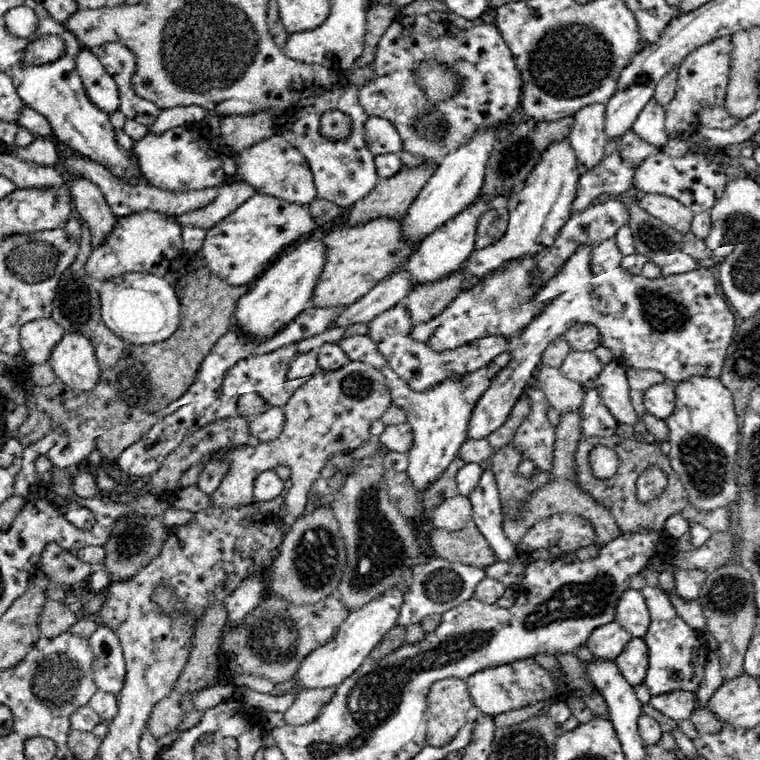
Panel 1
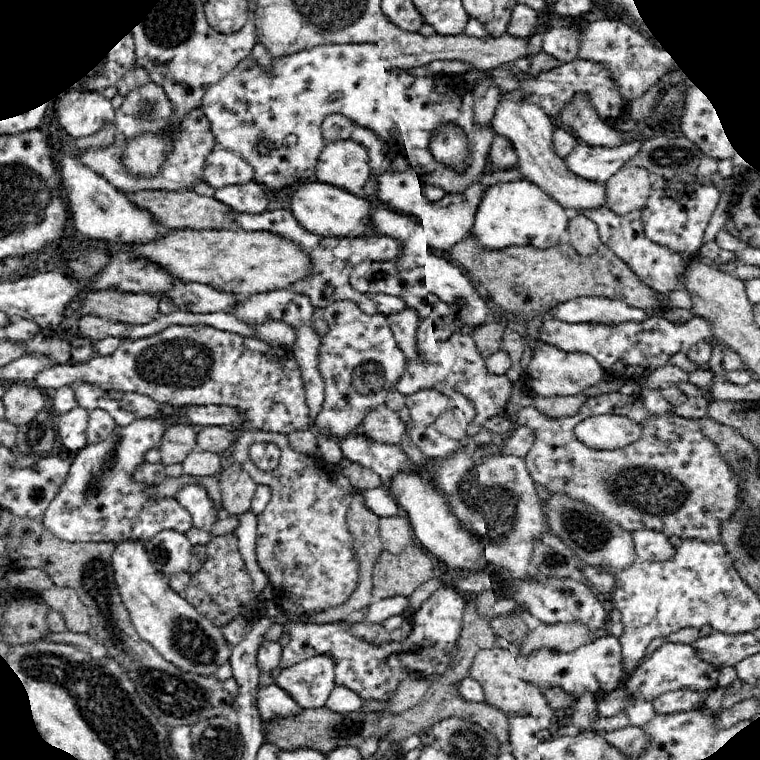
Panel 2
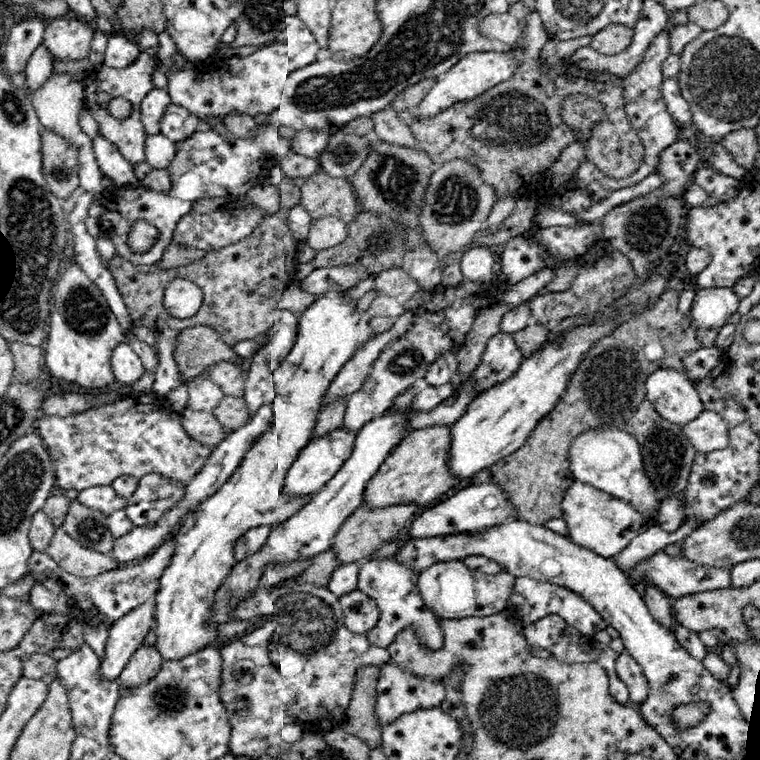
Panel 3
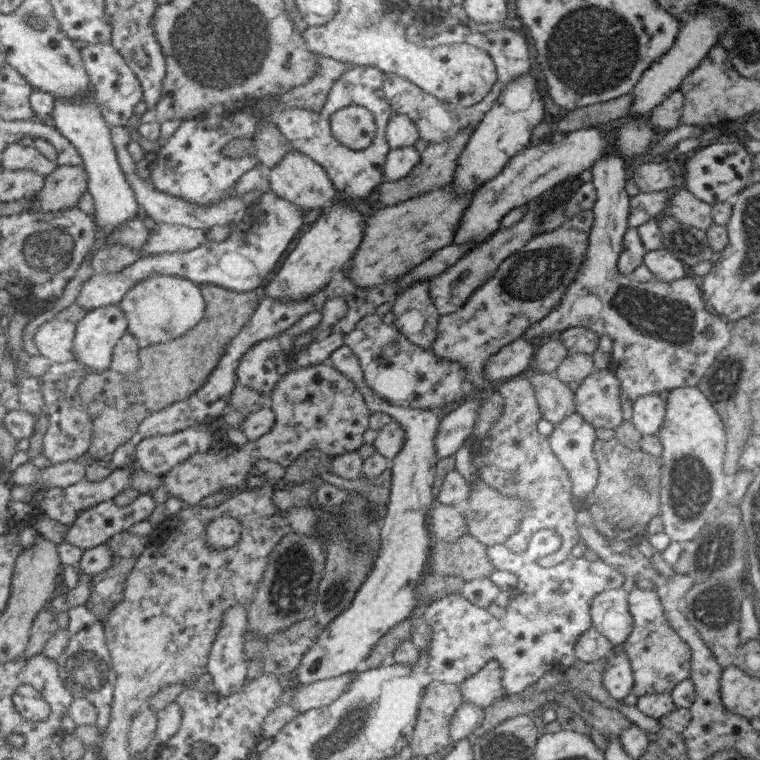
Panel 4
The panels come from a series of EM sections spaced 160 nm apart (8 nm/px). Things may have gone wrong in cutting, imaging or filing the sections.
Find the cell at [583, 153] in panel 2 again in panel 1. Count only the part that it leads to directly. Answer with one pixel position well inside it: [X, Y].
[242, 246]

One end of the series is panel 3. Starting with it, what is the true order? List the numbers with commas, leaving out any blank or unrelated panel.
3, 1, 4, 2

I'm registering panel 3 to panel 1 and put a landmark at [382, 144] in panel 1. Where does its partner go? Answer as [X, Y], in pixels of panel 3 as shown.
[350, 605]

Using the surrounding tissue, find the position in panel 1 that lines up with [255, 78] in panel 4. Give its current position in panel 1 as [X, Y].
[240, 82]

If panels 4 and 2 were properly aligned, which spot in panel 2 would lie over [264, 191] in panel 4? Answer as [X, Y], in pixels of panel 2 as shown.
[371, 145]

